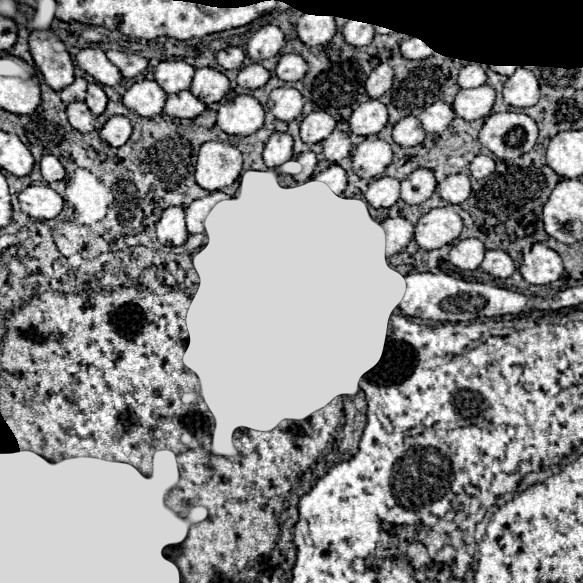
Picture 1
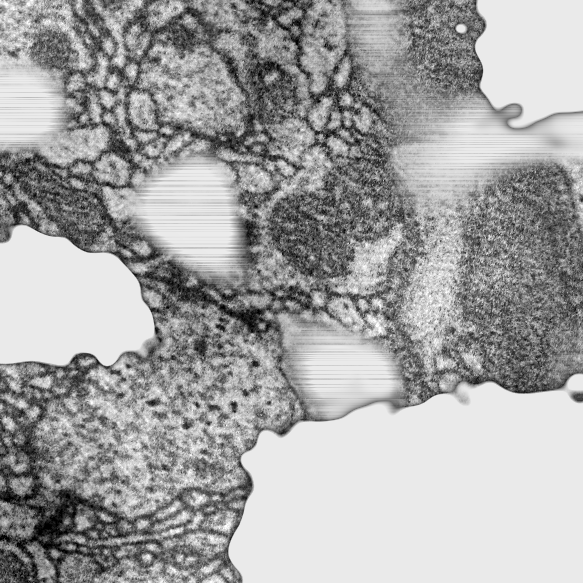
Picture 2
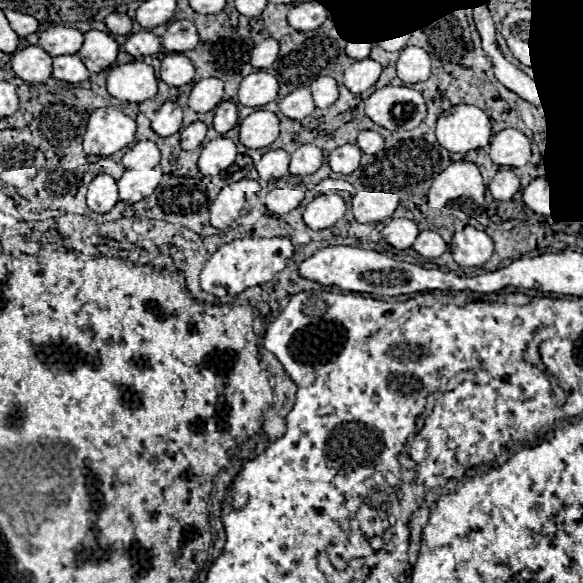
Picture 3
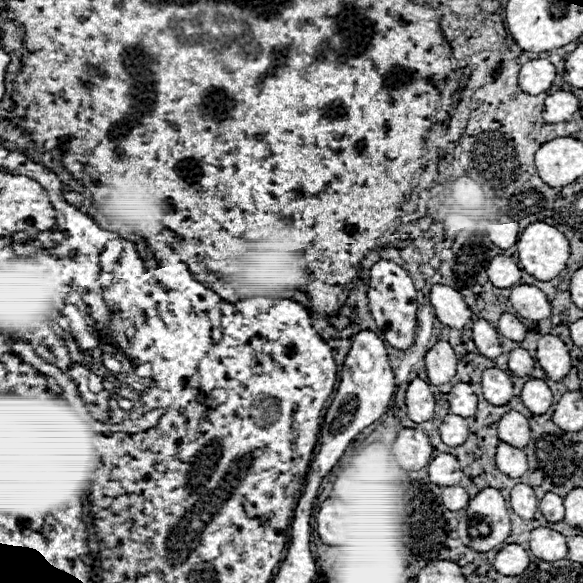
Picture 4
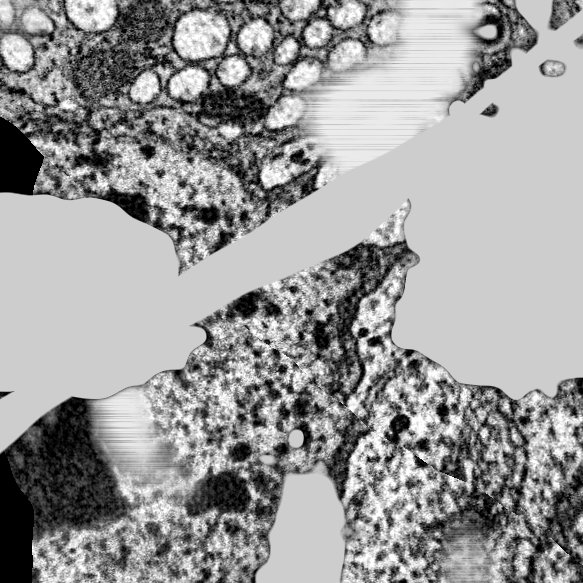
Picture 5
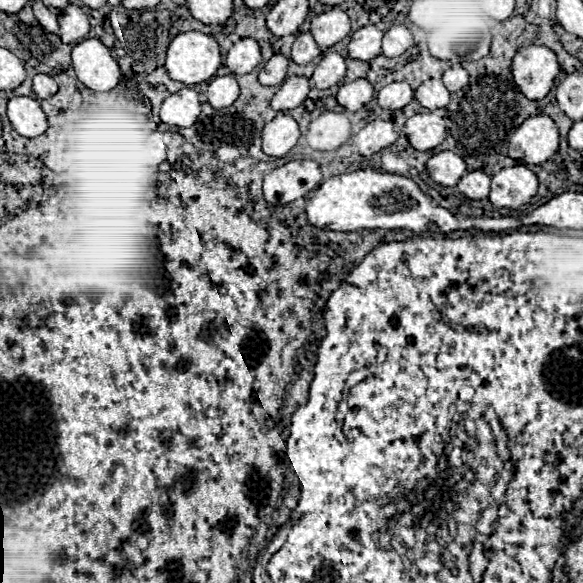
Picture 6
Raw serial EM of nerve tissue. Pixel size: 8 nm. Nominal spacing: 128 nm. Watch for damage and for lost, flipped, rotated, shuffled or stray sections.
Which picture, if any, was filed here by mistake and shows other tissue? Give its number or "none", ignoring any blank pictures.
2

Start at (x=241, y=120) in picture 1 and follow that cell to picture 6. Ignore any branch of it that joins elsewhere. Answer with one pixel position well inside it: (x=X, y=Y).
(x=211, y=2)

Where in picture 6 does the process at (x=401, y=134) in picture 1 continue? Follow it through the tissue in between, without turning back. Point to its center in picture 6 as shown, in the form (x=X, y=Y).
(x=366, y=44)

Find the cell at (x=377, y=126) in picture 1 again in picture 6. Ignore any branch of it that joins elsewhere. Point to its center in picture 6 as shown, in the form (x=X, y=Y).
(x=333, y=26)

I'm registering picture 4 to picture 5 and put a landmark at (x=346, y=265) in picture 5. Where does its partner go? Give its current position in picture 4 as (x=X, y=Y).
(x=337, y=305)

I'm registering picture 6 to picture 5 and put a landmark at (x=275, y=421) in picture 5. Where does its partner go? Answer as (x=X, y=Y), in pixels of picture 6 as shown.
(x=227, y=418)

